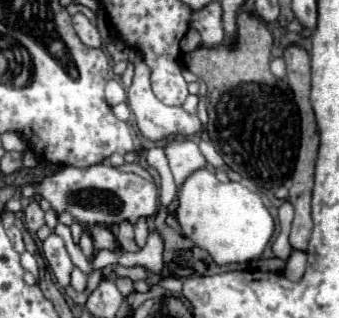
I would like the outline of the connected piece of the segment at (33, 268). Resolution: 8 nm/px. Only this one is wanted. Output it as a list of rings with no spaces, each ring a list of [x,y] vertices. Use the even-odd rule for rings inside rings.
[[[25,251],[22,253],[21,265],[24,270],[31,272],[37,279],[37,285],[40,283],[39,266],[33,254]]]

